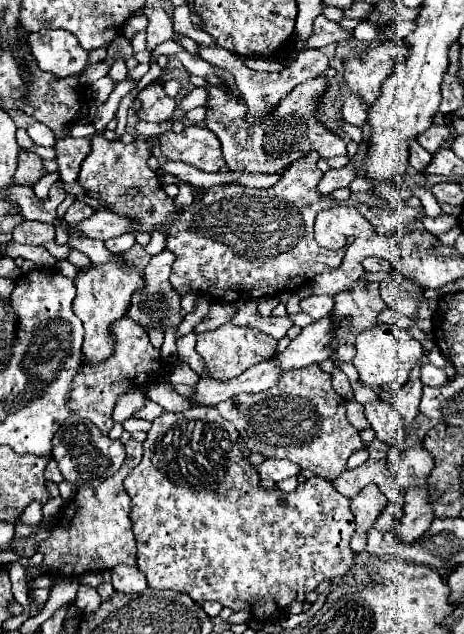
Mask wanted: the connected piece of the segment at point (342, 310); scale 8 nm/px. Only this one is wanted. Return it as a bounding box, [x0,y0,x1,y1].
[330,281,386,351]

